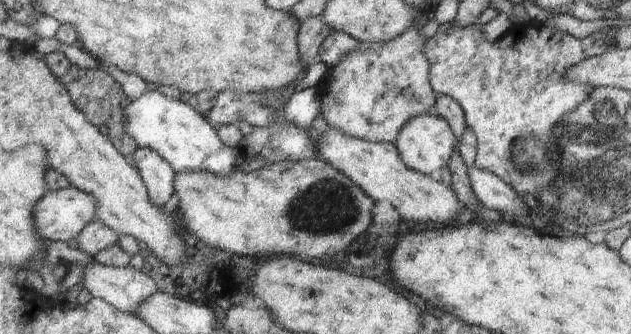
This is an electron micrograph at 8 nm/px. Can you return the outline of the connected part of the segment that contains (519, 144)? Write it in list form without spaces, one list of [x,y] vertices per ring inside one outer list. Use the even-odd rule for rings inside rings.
[[[453,22],[438,25],[435,34],[428,37],[425,42],[424,56],[428,61],[429,73],[428,80],[430,88],[437,95],[450,96],[452,100],[455,100],[462,108],[465,118],[465,124],[470,126],[471,132],[474,133],[476,145],[473,165],[481,168],[482,170],[495,174],[502,182],[505,182],[509,187],[512,187],[514,192],[518,194],[530,194],[534,198],[537,198],[537,194],[546,187],[550,187],[556,177],[558,168],[559,172],[559,150],[548,148],[548,140],[546,140],[546,134],[550,132],[550,128],[558,122],[558,119],[567,112],[570,112],[580,101],[586,98],[586,95],[594,88],[588,85],[577,85],[567,81],[563,78],[563,72],[576,64],[578,61],[593,57],[607,51],[612,48],[613,45],[609,44],[609,38],[611,37],[612,28],[602,28],[598,31],[594,31],[582,40],[576,39],[570,36],[567,32],[556,31],[551,28],[551,24],[548,27],[538,25],[514,25],[506,34],[503,34],[499,39],[493,41],[483,41],[479,37],[479,25],[468,25],[467,27],[457,27]]]

